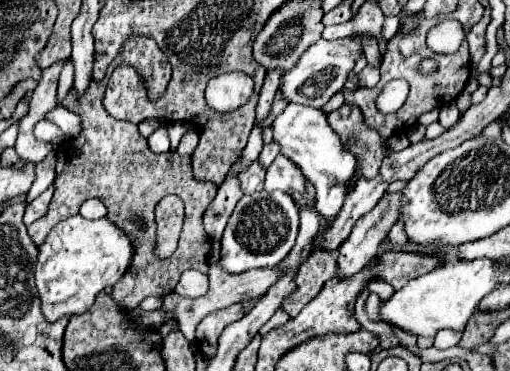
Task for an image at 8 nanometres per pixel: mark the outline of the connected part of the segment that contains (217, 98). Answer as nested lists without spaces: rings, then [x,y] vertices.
[[[231,72],[231,74],[217,76],[207,84],[205,100],[217,112],[233,112],[233,110],[245,106],[247,100],[251,98],[253,90],[249,86],[233,88],[233,80],[251,80],[251,78],[243,72]]]

